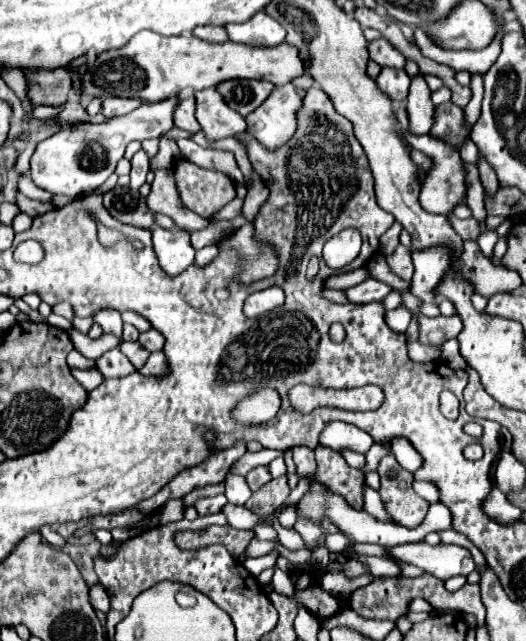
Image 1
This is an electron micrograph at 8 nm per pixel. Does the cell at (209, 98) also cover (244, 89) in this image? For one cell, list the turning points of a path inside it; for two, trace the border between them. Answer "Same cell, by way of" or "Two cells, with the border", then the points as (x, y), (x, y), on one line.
Two cells, with the border (218, 85), (218, 91), (223, 95), (223, 98), (225, 98), (226, 103), (235, 112), (238, 112), (239, 114), (241, 114), (241, 116), (245, 117)

